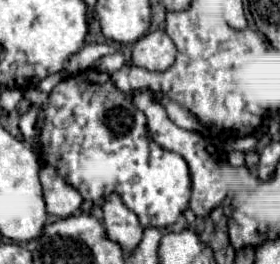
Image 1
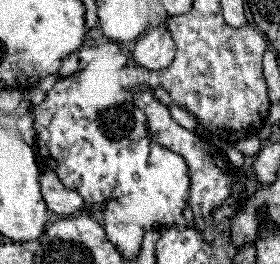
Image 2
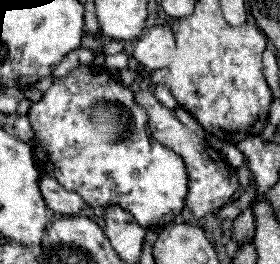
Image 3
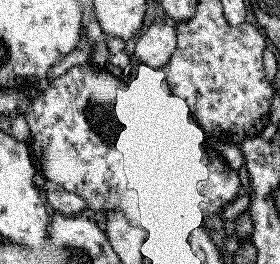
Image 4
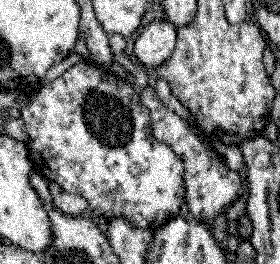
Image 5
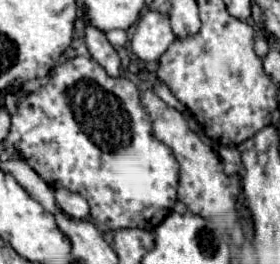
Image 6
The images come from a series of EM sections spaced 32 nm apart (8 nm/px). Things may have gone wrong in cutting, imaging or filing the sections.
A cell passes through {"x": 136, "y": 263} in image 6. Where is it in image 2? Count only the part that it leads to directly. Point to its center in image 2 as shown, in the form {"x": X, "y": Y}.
{"x": 122, "y": 227}

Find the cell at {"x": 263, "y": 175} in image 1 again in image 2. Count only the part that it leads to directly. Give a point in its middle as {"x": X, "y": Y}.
{"x": 267, "y": 163}

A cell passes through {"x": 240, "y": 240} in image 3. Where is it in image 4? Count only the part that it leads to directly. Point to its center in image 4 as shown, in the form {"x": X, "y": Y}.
{"x": 244, "y": 227}

